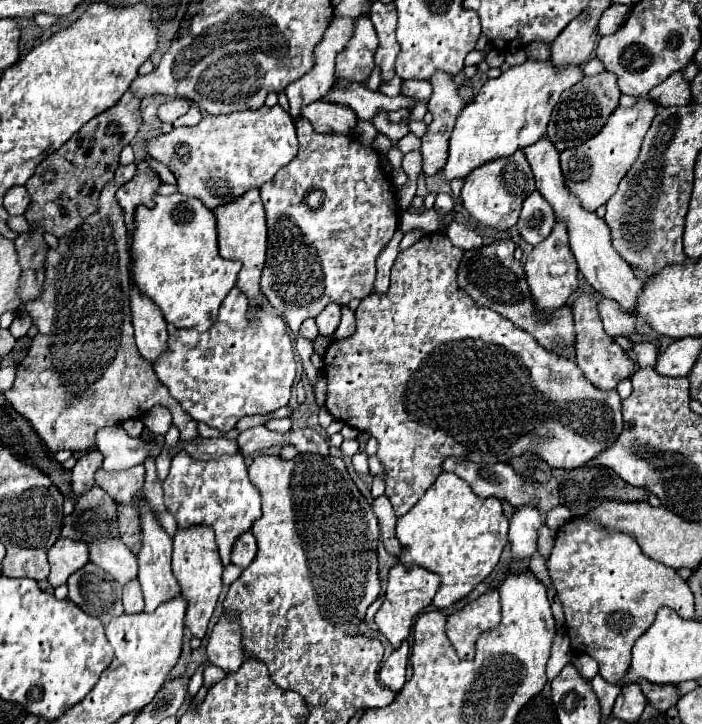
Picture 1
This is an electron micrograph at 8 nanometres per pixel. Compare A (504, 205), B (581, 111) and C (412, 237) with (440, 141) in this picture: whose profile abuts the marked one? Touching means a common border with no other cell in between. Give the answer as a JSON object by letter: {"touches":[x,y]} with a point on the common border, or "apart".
{"A":"apart","B":"apart","C":"apart"}

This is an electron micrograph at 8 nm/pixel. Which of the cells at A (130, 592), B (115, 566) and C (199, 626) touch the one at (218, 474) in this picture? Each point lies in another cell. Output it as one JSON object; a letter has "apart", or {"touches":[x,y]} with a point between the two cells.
{"A":"apart","B":"apart","C":{"touches":[213,536]}}

